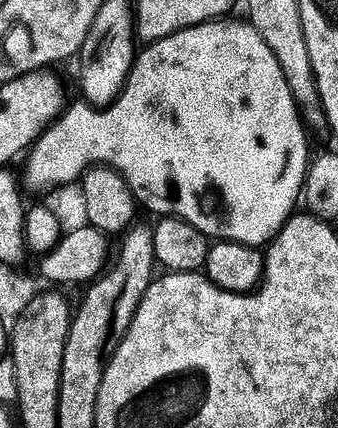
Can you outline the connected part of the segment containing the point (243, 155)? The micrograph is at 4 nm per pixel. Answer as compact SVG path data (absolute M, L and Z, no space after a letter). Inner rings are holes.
M234 19L211 20L208 24L186 28L182 32L158 40L155 44L149 45L148 51L146 51L151 52L151 56L146 52L139 51L134 62L134 68L130 71L130 77L126 79L126 86L122 90L122 95L105 110L91 110L85 103L82 103L83 105L78 104L75 108L73 106L67 107L64 114L59 116L42 133L41 140L34 145L38 149L38 160L34 160L34 176L46 176L46 180L63 180L66 184L66 176L81 177L87 168L109 166L115 168L128 182L128 186L134 191L134 199L145 211L147 208L150 212L158 212L159 217L177 216L178 219L196 226L196 230L200 230L214 242L231 240L253 248L269 245L270 241L282 231L290 217L295 215L297 208L294 207L300 204L303 199L306 172L310 169L312 151L310 152L310 144L306 141L307 125L300 115L300 109L294 101L294 95L288 86L286 75L281 69L276 55L251 23L243 22L241 24L240 21ZM150 68L154 72L159 72L160 75L174 80L174 84L170 84L166 88L166 92L170 96L164 97L158 104L159 120L155 124L150 124Z

